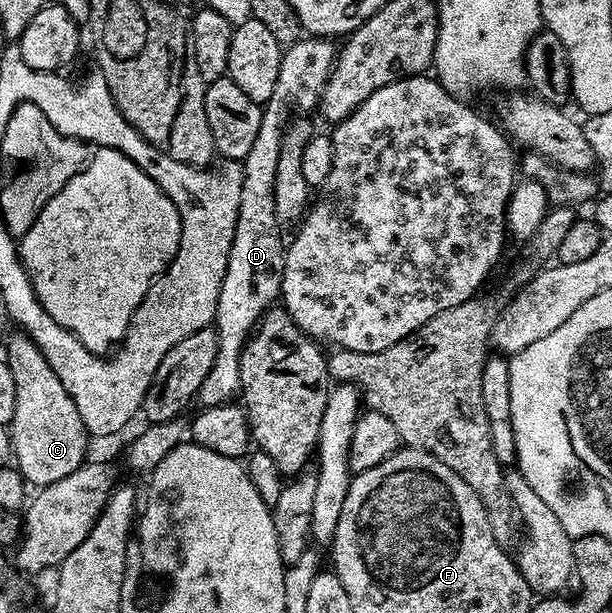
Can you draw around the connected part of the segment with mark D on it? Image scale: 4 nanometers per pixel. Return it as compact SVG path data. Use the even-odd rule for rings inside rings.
M312 35L296 41L282 52L275 95L271 95L271 99L265 102L261 110L259 135L255 135L251 151L247 151L244 161L240 162L243 187L239 193L239 215L227 259L227 271L219 287L215 318L219 355L215 355L215 367L211 367L203 387L199 387L195 398L198 406L210 409L216 405L227 405L238 396L243 347L253 336L265 312L278 304L287 248L286 238L281 238L282 222L275 215L275 167L279 167L281 158L281 136L294 116L295 109L318 108L334 60L334 42Z

